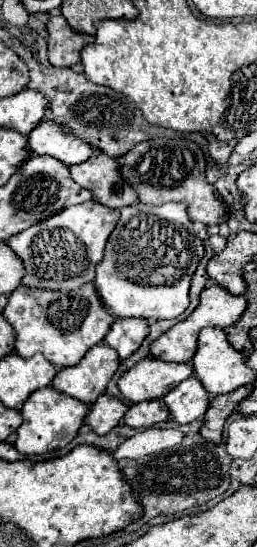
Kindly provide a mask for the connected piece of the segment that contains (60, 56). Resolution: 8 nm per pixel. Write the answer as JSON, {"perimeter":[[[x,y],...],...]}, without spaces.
{"perimeter":[[[50,16],[48,28],[48,60],[52,66],[66,68],[80,62],[80,50],[94,42],[94,36],[80,34],[68,26],[62,16]]]}

